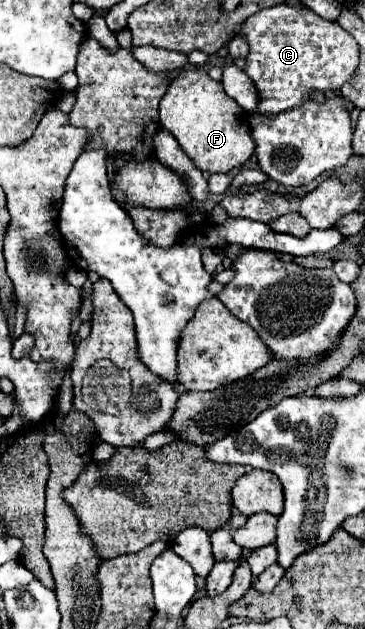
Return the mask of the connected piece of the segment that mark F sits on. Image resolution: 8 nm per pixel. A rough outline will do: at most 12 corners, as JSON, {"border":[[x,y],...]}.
{"border":[[184,69],[160,123],[194,165],[240,169],[248,113],[206,71]]}

